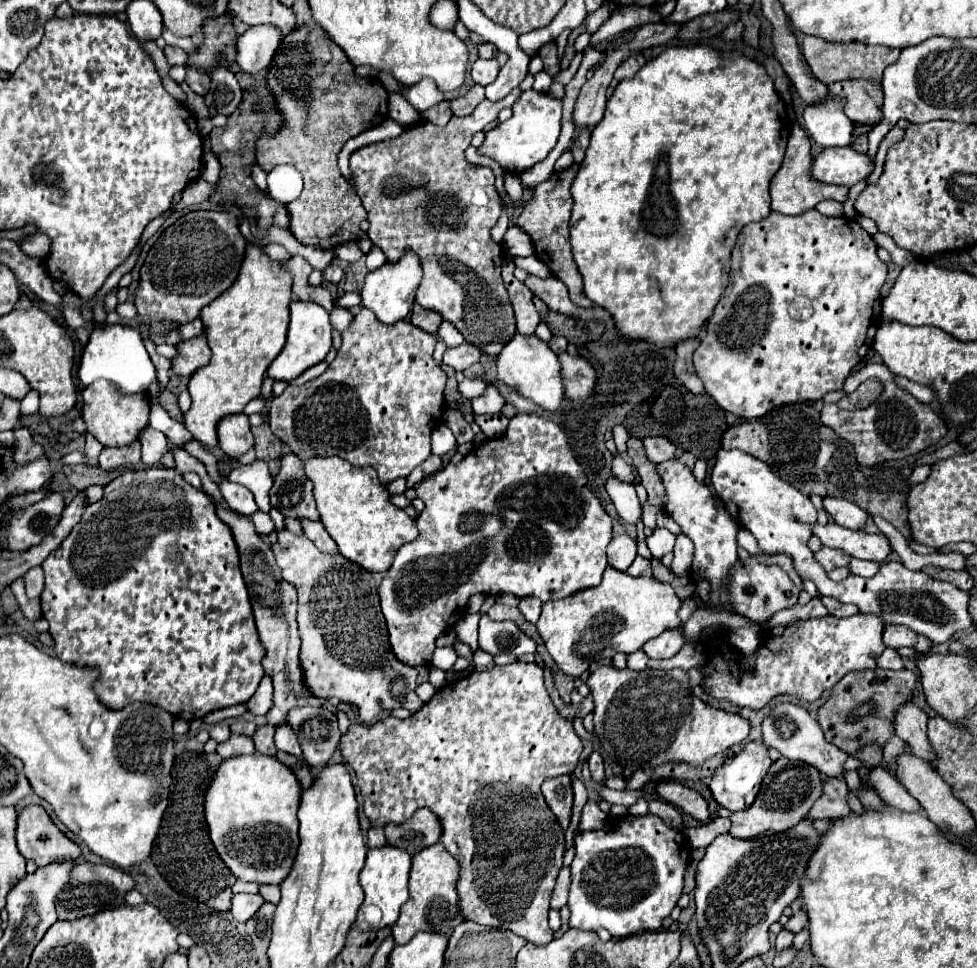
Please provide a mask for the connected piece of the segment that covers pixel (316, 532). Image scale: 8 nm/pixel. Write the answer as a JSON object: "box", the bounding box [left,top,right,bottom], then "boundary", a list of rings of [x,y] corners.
{"box":[299,519,337,551],"boundary":[[[299,519],[303,533],[321,549],[321,551],[337,551],[335,541],[329,537],[321,521],[311,521],[311,519]]]}

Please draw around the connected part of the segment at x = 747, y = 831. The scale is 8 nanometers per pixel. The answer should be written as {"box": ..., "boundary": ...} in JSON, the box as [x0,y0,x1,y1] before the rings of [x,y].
{"box":[729,757,823,839],"boundary":[[[779,757],[771,765],[769,773],[765,775],[755,803],[747,811],[731,813],[731,817],[729,817],[731,819],[731,831],[729,833],[735,839],[751,839],[751,837],[757,837],[759,833],[765,833],[769,829],[775,833],[787,831],[807,815],[807,811],[819,799],[821,793],[823,793],[823,781],[821,781],[821,775],[815,767],[811,767],[807,763],[789,761],[785,757]]]}

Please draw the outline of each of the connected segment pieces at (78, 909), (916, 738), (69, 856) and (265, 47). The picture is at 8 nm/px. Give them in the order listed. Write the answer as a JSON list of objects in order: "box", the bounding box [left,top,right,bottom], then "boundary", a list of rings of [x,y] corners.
[{"box":[57,863,133,921],"boundary":[[[77,863],[71,869],[71,877],[65,883],[65,887],[57,893],[57,915],[59,919],[73,921],[85,915],[93,915],[101,909],[113,909],[119,905],[125,905],[125,893],[133,889],[133,879],[109,865],[93,865],[93,863]]]},{"box":[893,703,933,763],"boundary":[[[903,703],[903,707],[899,707],[895,711],[893,729],[895,729],[897,737],[901,737],[915,755],[921,755],[923,759],[933,763],[931,747],[929,747],[927,735],[925,735],[925,731],[927,731],[925,711],[921,711],[915,703]]]},{"box":[17,805,81,867],"boundary":[[[27,805],[17,817],[17,849],[37,867],[57,861],[77,861],[81,849],[67,839],[41,805]]]},{"box":[237,25,281,73],"boundary":[[[271,25],[249,27],[237,41],[237,65],[245,73],[259,73],[267,69],[279,47],[281,35]]]}]

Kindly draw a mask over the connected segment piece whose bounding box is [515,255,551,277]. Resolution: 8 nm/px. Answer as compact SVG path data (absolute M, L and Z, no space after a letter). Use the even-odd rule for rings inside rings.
M531 255L531 257L517 257L515 259L515 265L517 267L523 267L527 273L537 275L537 277L549 277L551 275L549 269L535 255Z

